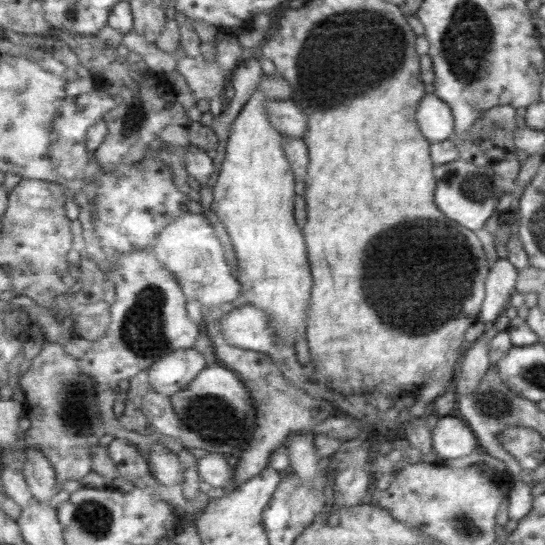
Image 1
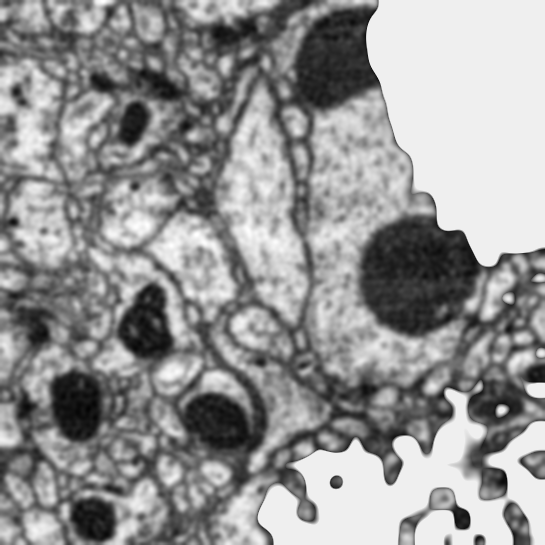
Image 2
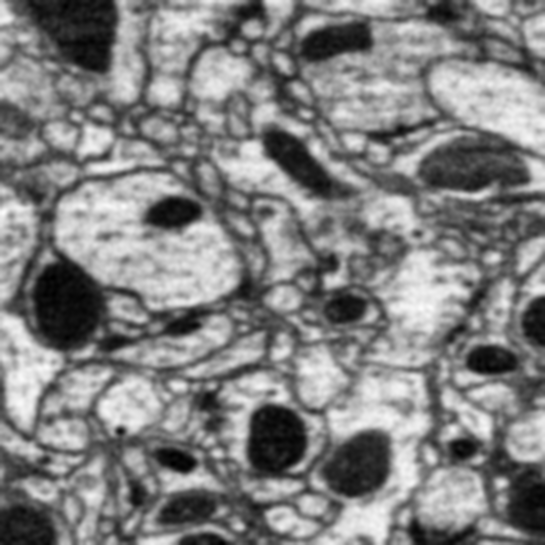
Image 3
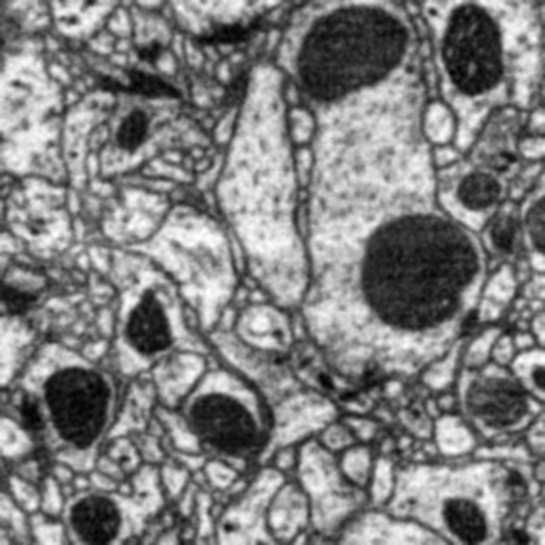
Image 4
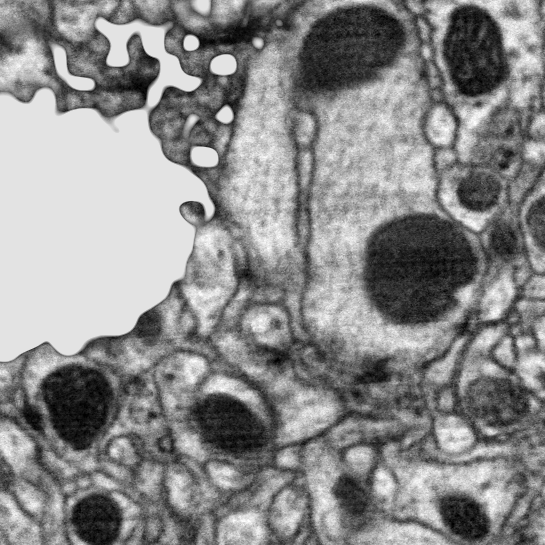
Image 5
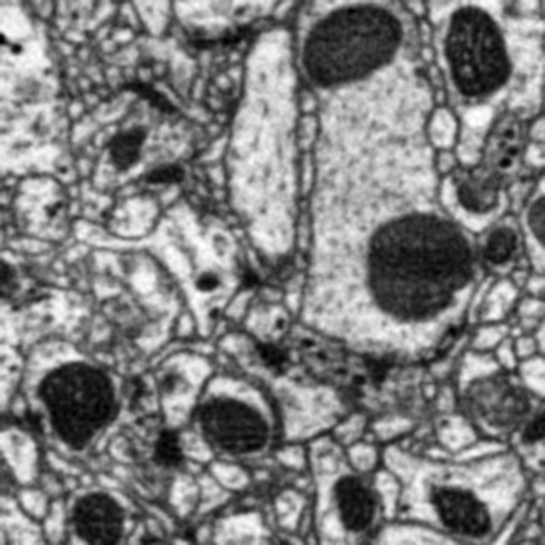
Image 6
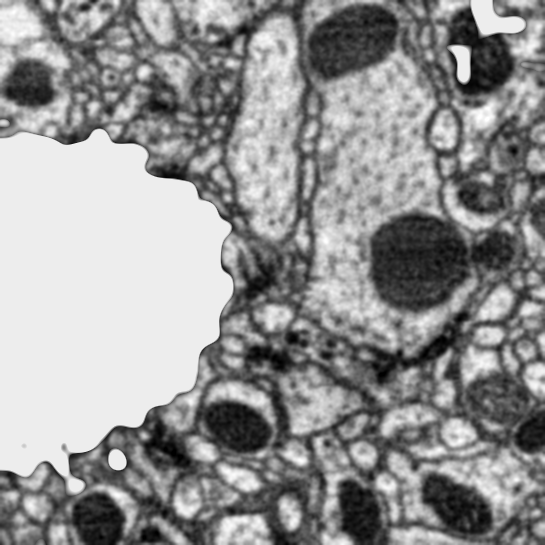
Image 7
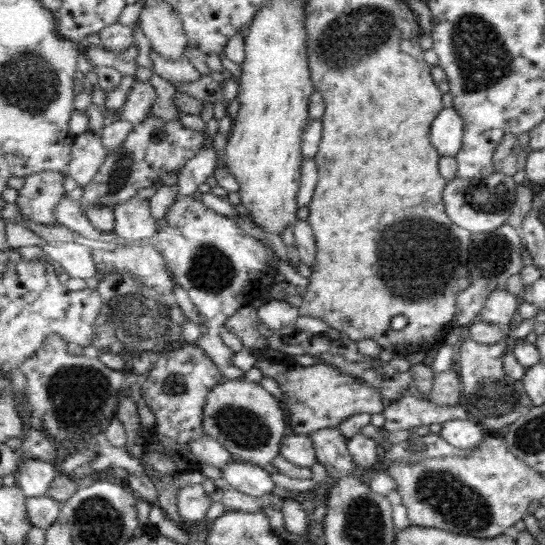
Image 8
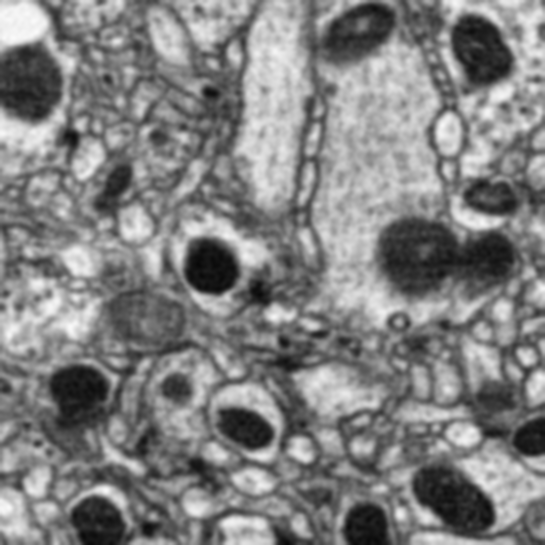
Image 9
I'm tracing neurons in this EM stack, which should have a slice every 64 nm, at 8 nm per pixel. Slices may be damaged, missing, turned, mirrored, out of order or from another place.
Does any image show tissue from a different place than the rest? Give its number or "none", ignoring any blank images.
3

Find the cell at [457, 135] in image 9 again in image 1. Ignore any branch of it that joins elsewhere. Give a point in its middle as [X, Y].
[437, 122]

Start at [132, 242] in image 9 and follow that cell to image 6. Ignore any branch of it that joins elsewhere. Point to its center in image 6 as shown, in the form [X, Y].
[134, 217]

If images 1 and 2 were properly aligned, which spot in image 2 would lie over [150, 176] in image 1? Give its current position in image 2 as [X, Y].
[150, 176]

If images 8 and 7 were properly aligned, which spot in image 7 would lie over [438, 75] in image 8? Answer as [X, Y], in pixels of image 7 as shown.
[438, 75]

